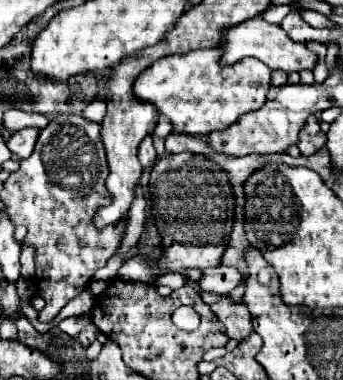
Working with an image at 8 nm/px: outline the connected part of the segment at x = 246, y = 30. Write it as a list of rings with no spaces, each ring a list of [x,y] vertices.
[[[256,16],[254,20],[246,20],[246,24],[238,24],[238,28],[230,28],[230,32],[226,32],[226,42],[220,48],[224,50],[222,64],[236,64],[246,56],[254,56],[260,62],[264,62],[270,70],[282,70],[286,74],[314,70],[318,62],[318,54],[310,52],[306,44],[294,42],[278,24],[270,24],[260,16]]]

